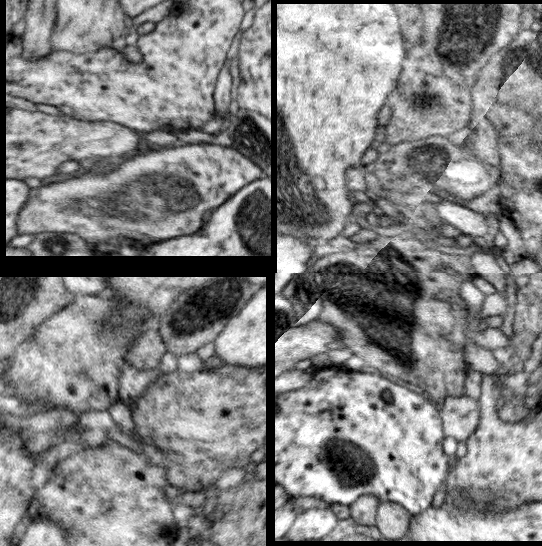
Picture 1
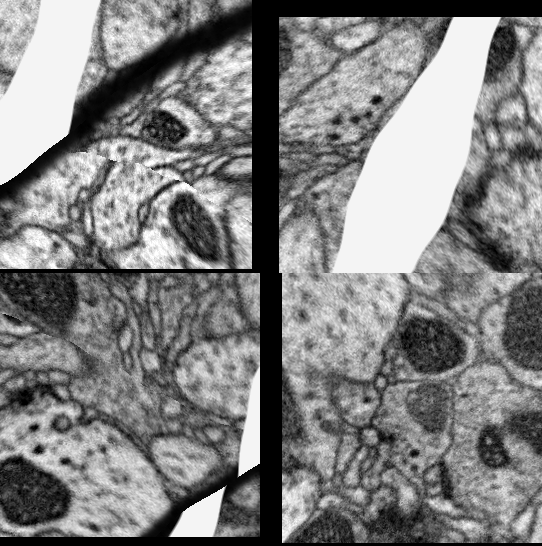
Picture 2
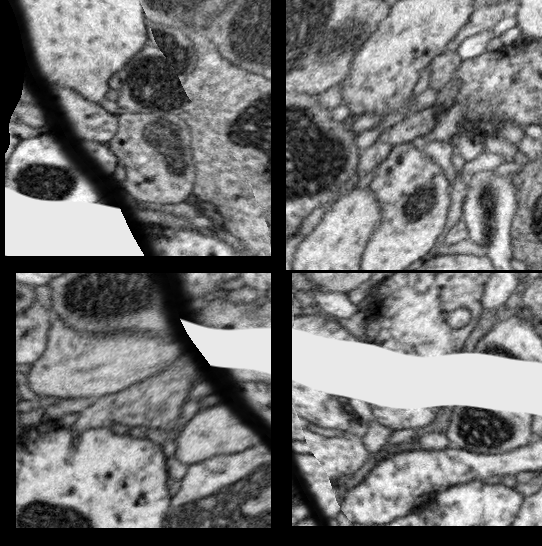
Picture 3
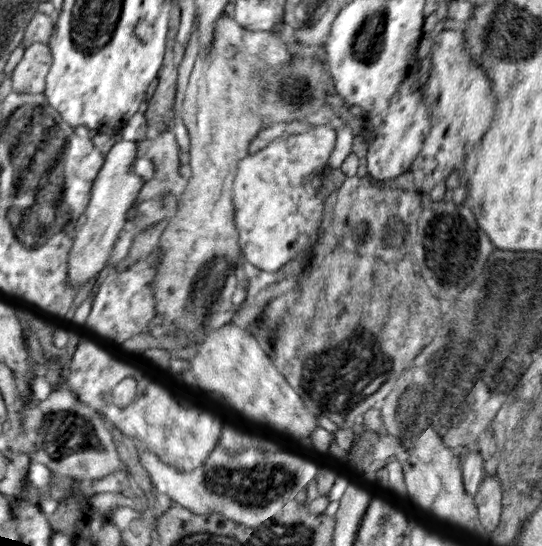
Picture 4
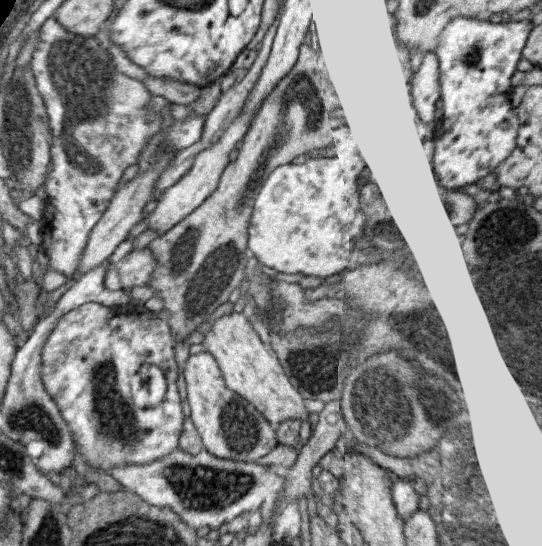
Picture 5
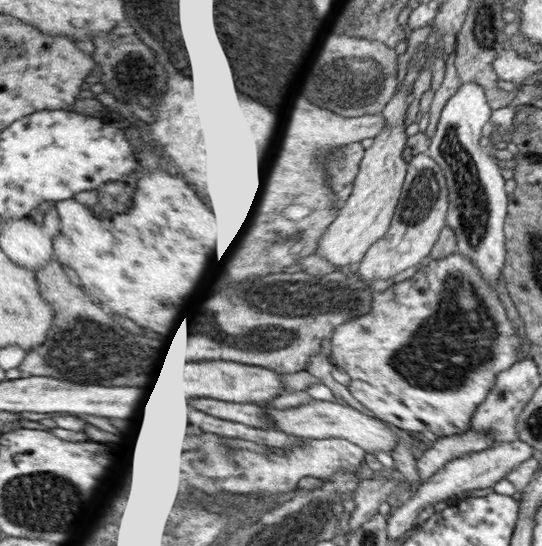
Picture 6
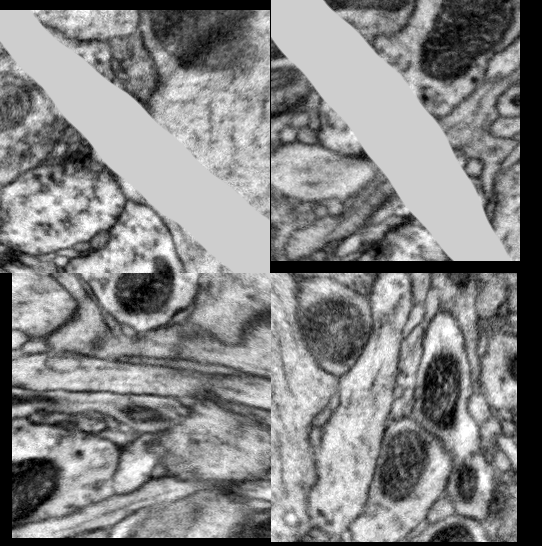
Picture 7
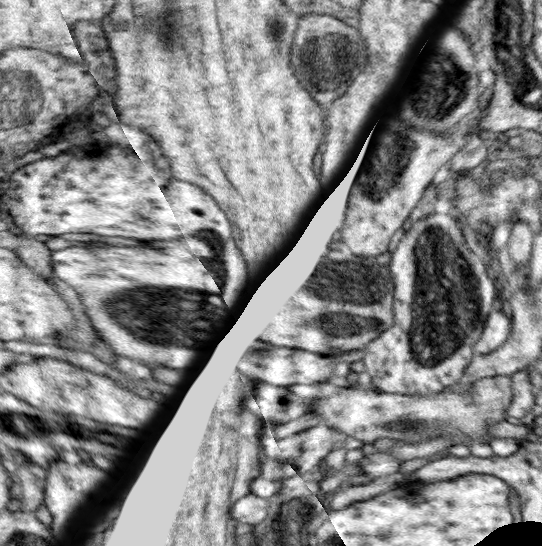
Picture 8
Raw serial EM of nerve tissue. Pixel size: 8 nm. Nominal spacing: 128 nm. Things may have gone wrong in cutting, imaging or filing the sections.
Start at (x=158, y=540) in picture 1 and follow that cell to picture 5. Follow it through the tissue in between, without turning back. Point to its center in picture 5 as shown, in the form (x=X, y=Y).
(x=230, y=426)

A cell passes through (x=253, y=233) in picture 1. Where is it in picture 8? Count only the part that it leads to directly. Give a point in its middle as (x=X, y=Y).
(x=412, y=544)

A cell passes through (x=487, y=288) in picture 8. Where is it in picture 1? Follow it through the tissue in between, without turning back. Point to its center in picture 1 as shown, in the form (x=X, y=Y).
(x=183, y=60)

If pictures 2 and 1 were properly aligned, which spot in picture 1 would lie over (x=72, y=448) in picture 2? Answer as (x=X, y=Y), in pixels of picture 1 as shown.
(x=377, y=417)

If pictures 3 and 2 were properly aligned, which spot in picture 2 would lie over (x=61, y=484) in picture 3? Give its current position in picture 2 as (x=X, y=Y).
(x=38, y=445)

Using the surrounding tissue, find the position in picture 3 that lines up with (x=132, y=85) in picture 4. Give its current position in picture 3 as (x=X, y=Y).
(x=115, y=459)

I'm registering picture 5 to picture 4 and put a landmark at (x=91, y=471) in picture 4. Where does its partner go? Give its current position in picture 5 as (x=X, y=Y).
(x=33, y=455)

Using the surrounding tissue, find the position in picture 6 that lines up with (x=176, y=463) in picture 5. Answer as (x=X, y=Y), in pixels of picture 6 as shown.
(x=463, y=256)

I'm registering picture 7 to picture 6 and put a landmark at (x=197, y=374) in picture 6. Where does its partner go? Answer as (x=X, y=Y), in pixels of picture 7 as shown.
(x=191, y=375)

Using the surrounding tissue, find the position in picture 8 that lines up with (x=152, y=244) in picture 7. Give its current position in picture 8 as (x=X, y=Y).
(x=217, y=225)

